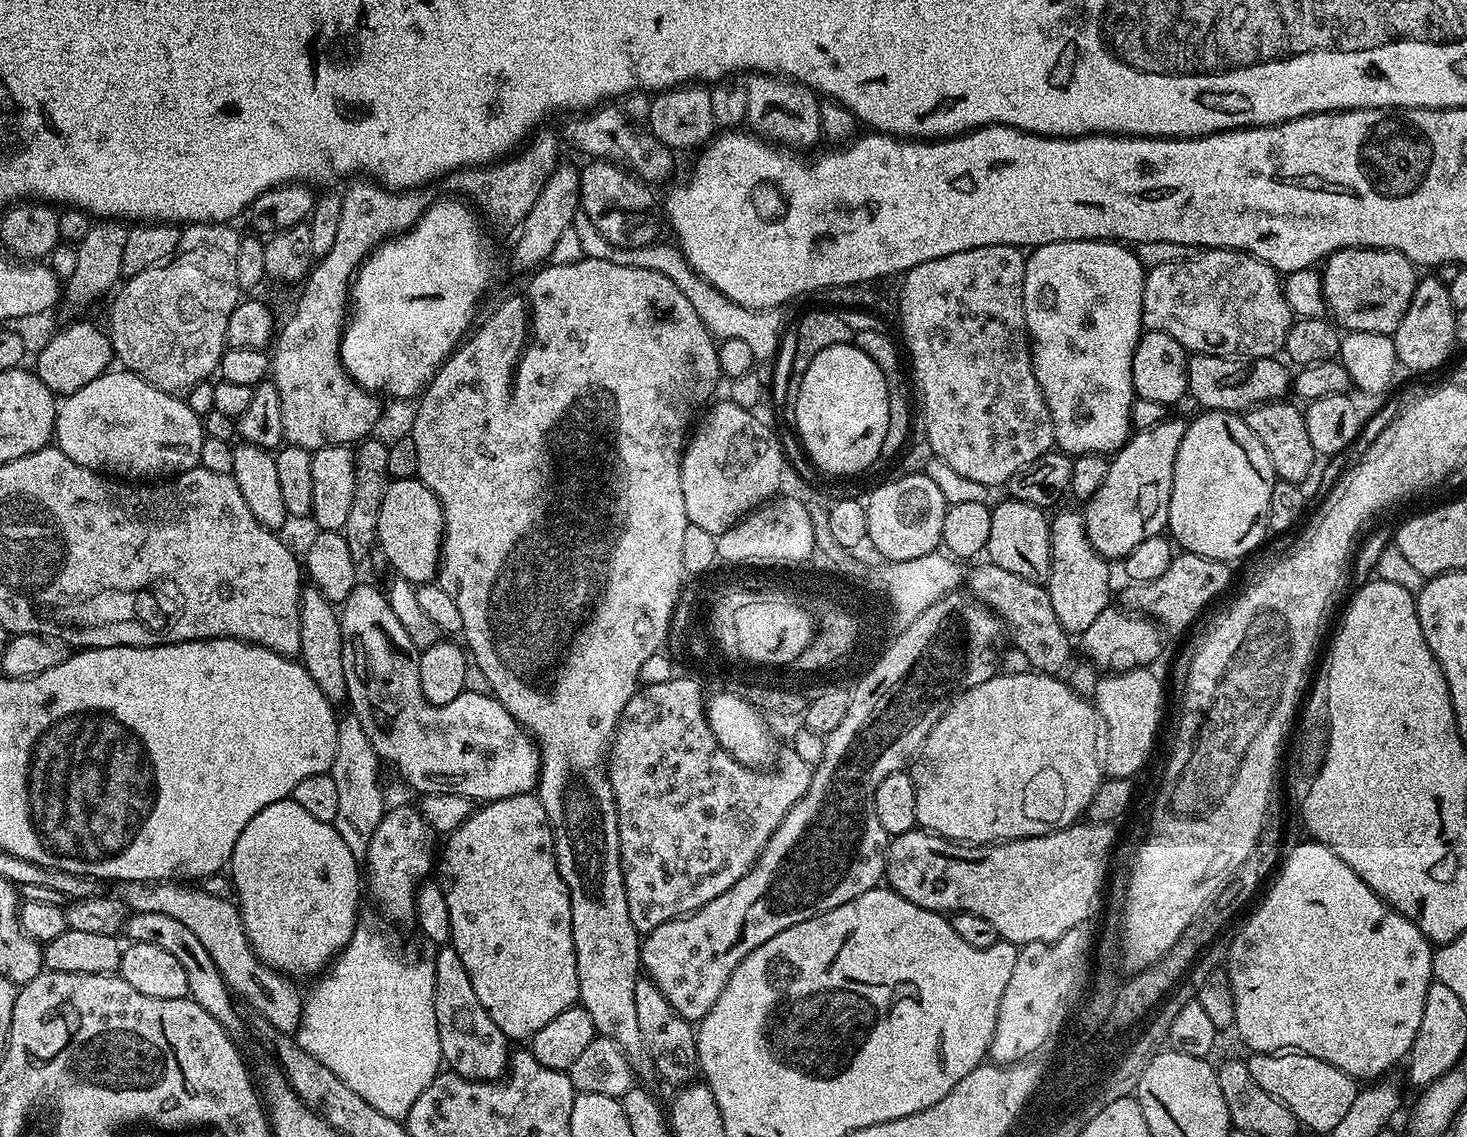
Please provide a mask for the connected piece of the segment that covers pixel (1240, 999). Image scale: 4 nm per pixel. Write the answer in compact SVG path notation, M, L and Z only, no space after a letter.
M1307 842L1300 844L1292 853L1283 857L1278 868L1278 875L1271 881L1272 889L1268 897L1260 904L1260 909L1244 924L1244 929L1231 938L1228 945L1226 971L1232 985L1233 1002L1235 1004L1235 1025L1241 1031L1243 1043L1256 1054L1276 1054L1281 1050L1295 1050L1305 1056L1313 1056L1325 1060L1327 1064L1341 1068L1347 1076L1360 1082L1368 1082L1380 1078L1396 1063L1403 1061L1412 1051L1412 1043L1418 1034L1418 1026L1422 1022L1422 1010L1426 1002L1426 990L1433 981L1432 956L1433 945L1420 932L1419 926L1412 923L1397 912L1391 904L1384 903L1376 891L1364 881L1342 858L1338 858L1324 844Z

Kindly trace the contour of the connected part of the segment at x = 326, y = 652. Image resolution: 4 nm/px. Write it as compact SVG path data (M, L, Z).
M315 586L305 587L300 593L299 655L302 657L304 669L310 674L310 678L314 678L327 700L331 700L336 706L348 700L340 617L332 601L326 599Z

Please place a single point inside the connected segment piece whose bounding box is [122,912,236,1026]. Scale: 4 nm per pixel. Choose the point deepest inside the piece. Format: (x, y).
(206, 986)

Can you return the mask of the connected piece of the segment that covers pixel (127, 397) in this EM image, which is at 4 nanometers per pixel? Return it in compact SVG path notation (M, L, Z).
M109 370L74 395L63 397L56 414L55 447L78 466L132 482L171 478L197 467L205 428L187 399L164 393L129 370L116 371Z

